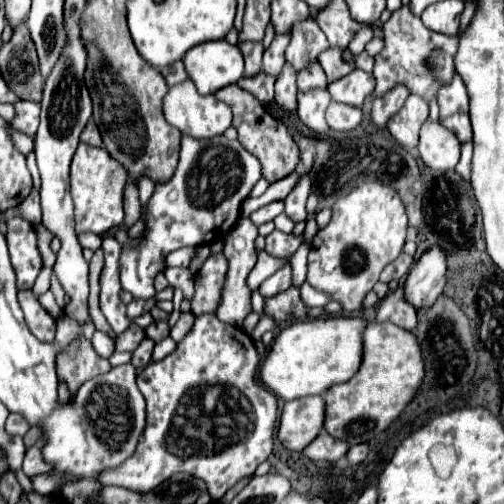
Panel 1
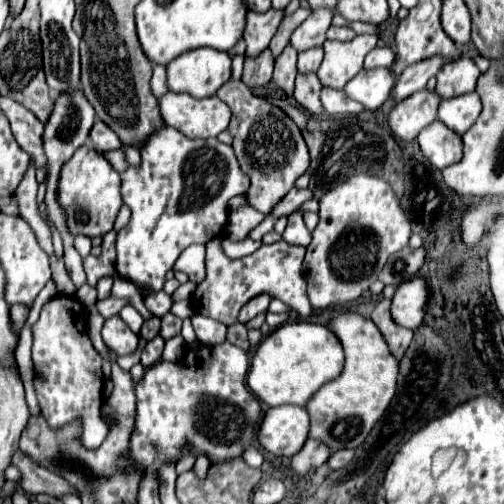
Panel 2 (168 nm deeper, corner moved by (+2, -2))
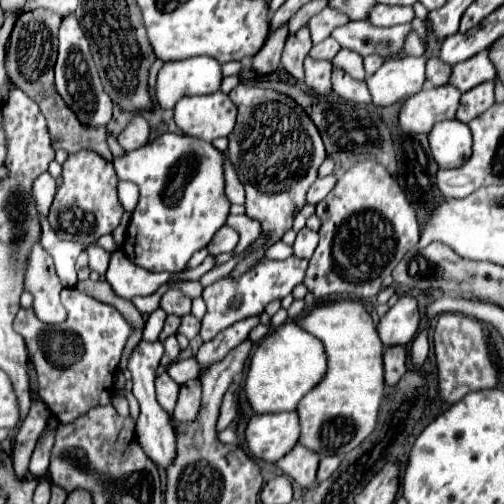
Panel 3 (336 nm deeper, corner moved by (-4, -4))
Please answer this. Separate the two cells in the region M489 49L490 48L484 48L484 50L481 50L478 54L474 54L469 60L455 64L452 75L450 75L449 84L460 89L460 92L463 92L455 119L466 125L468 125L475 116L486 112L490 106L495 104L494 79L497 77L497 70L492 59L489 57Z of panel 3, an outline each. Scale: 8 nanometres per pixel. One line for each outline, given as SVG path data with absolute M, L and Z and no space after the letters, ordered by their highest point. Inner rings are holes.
M484 48L469 60L455 64L449 84L460 89L460 92L468 92L478 84L494 80L497 77L497 70L489 57L489 49Z
M490 80L478 84L468 92L463 92L455 119L468 125L475 116L486 112L490 106L495 104L494 85L494 80Z

